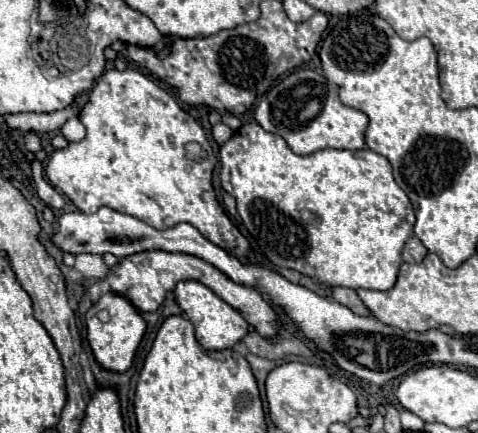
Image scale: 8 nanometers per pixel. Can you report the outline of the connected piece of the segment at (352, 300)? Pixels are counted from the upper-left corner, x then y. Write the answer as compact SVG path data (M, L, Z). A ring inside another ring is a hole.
M333 286L331 292L333 292L333 298L335 298L339 304L347 306L349 310L353 310L353 312L359 314L359 316L369 316L367 306L359 300L359 296L357 296L355 290L351 290L351 288L341 288L341 286Z

